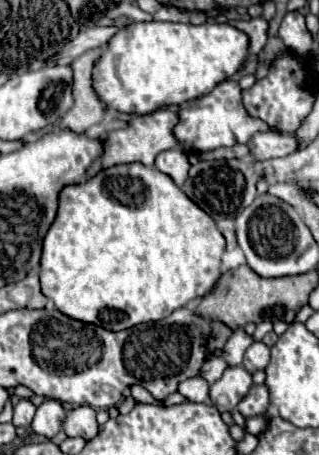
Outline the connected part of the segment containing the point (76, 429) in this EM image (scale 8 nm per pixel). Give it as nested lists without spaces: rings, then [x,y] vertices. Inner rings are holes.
[[[89,405],[75,407],[67,411],[63,419],[63,431],[67,437],[83,437],[83,439],[93,439],[97,435],[97,419],[95,411]]]

